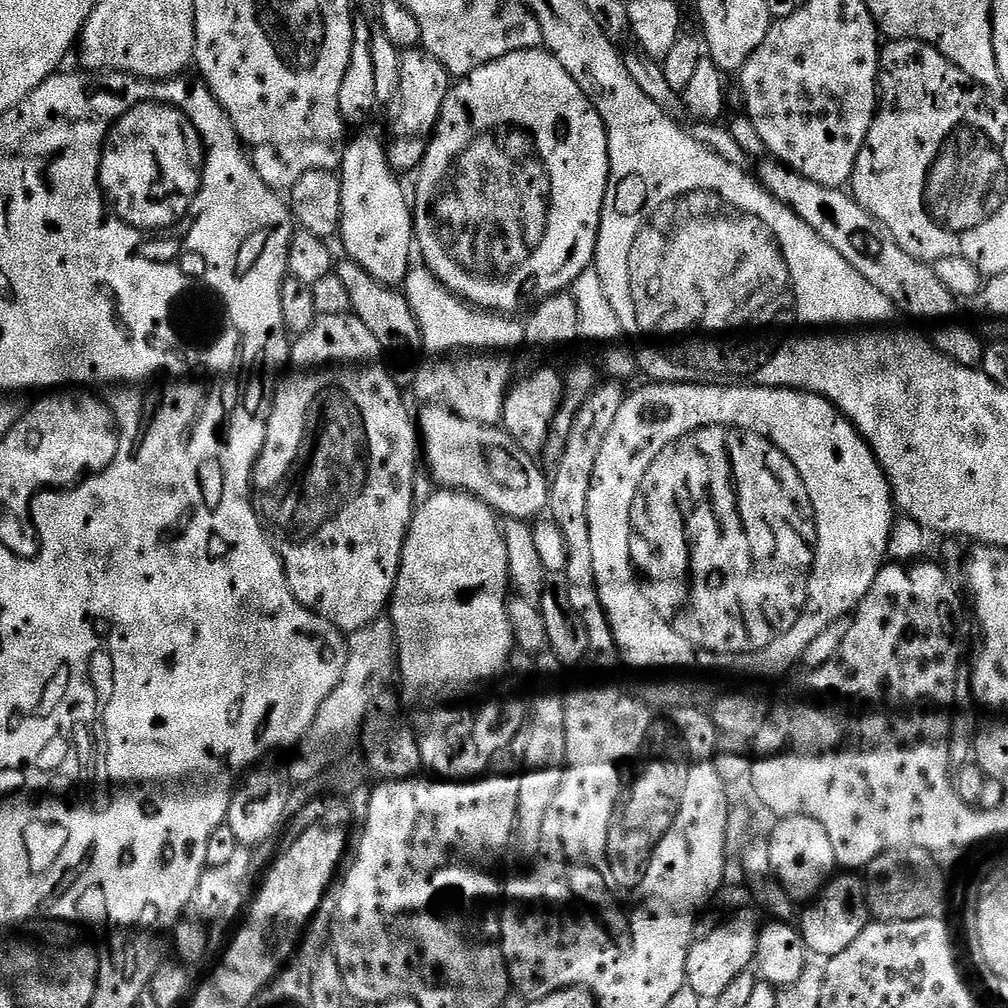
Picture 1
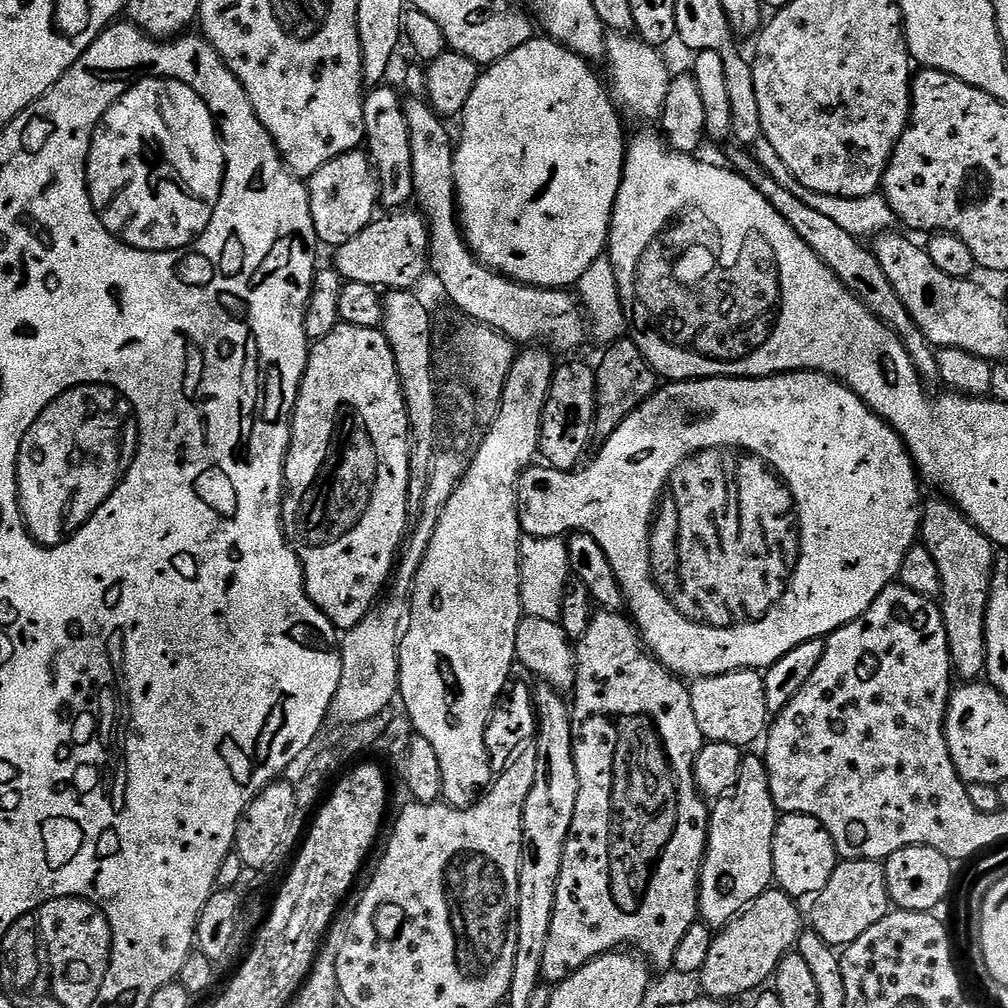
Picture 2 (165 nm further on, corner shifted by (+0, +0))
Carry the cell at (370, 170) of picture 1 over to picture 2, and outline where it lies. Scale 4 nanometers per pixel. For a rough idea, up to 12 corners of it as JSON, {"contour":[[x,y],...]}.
{"contour":[[376,86],[364,98],[366,151],[378,200],[413,199],[402,96]]}

